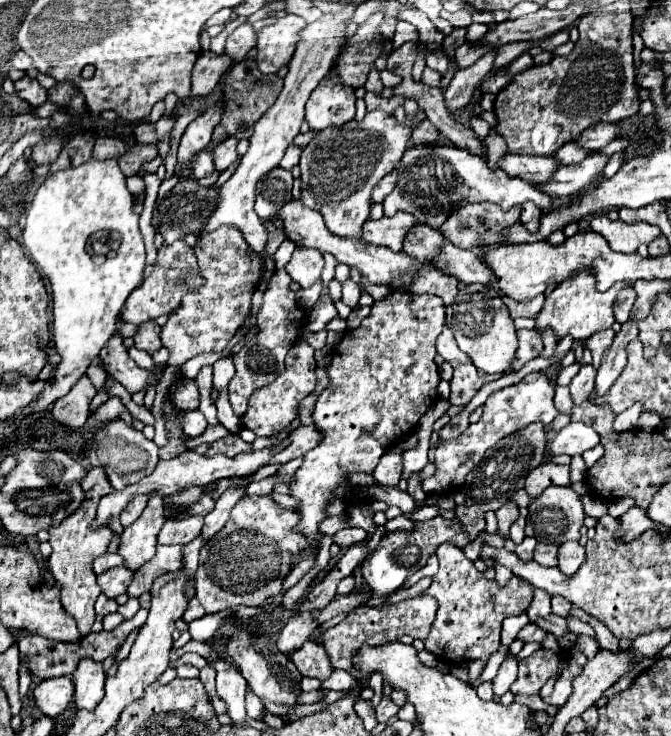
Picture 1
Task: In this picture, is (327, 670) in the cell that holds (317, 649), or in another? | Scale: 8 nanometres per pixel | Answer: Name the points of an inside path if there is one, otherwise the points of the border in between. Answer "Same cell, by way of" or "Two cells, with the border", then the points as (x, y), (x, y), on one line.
Same cell, by way of (319, 660)

